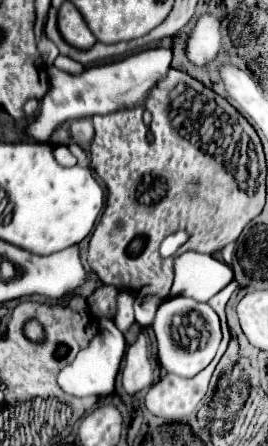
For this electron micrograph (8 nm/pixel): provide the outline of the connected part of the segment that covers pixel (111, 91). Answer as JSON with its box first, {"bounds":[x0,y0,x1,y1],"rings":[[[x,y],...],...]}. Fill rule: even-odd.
{"bounds":[24,48,172,144],"rings":[[[152,48],[152,50],[132,54],[118,62],[90,66],[78,76],[66,74],[66,72],[50,66],[48,68],[50,88],[48,88],[46,96],[42,98],[42,106],[38,110],[36,120],[24,128],[24,134],[30,136],[32,140],[44,144],[44,142],[48,142],[52,132],[66,120],[94,116],[94,114],[110,114],[110,112],[116,112],[122,108],[140,106],[146,100],[150,88],[154,88],[154,84],[166,76],[166,72],[170,70],[170,62],[172,62],[170,48]]]}

